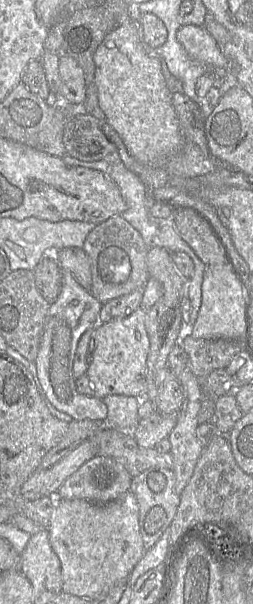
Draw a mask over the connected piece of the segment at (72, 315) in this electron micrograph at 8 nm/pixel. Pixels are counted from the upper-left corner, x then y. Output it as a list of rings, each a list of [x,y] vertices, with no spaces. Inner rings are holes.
[[[62,269],[62,289],[57,300],[50,304],[41,336],[35,365],[41,386],[54,407],[75,420],[102,420],[107,417],[107,405],[103,399],[77,391],[73,374],[73,362],[81,336],[93,327],[102,308],[102,303],[85,289],[75,277]]]

